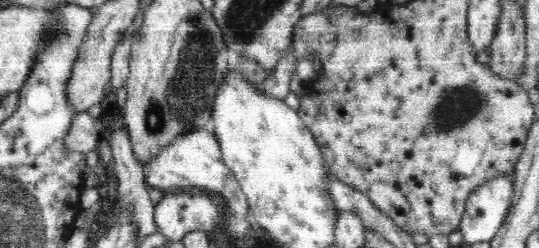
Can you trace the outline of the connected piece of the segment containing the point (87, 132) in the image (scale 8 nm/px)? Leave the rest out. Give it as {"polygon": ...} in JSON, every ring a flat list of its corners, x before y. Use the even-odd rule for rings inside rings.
{"polygon":[[88,111,80,112,75,115,71,128,65,137,65,145,71,151,80,153,95,151,100,138,100,125,98,120,91,116]]}

